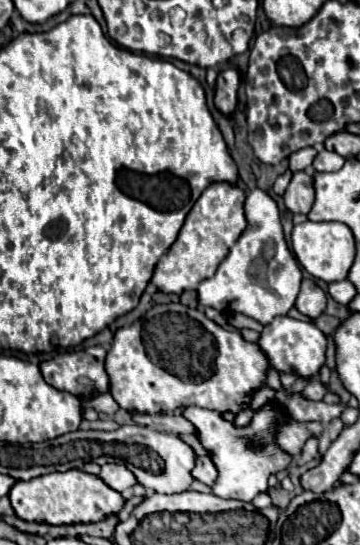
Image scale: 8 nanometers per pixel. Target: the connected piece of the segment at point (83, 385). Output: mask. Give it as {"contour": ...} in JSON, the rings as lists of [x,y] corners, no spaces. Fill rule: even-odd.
{"contour":[[[101,345],[59,353],[57,357],[41,363],[41,373],[51,387],[73,393],[77,397],[89,393],[109,393],[105,355],[107,351]],[[89,383],[93,385],[89,387]]]}

